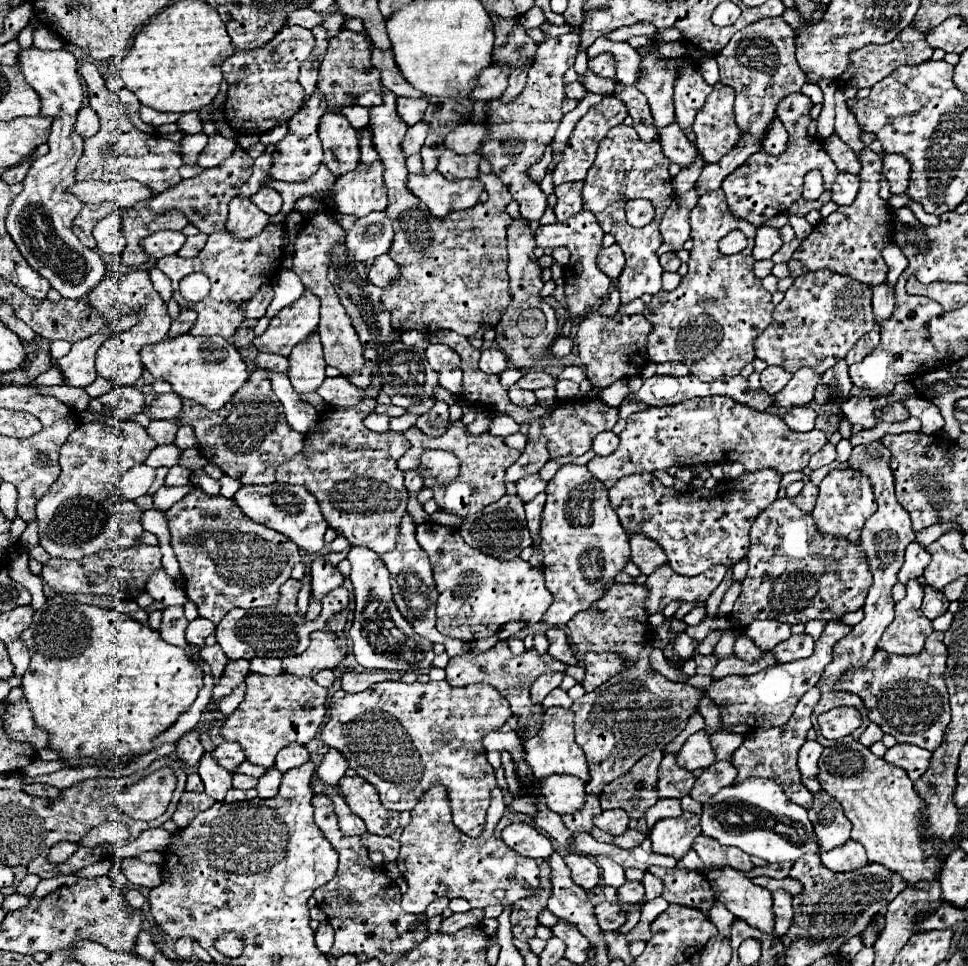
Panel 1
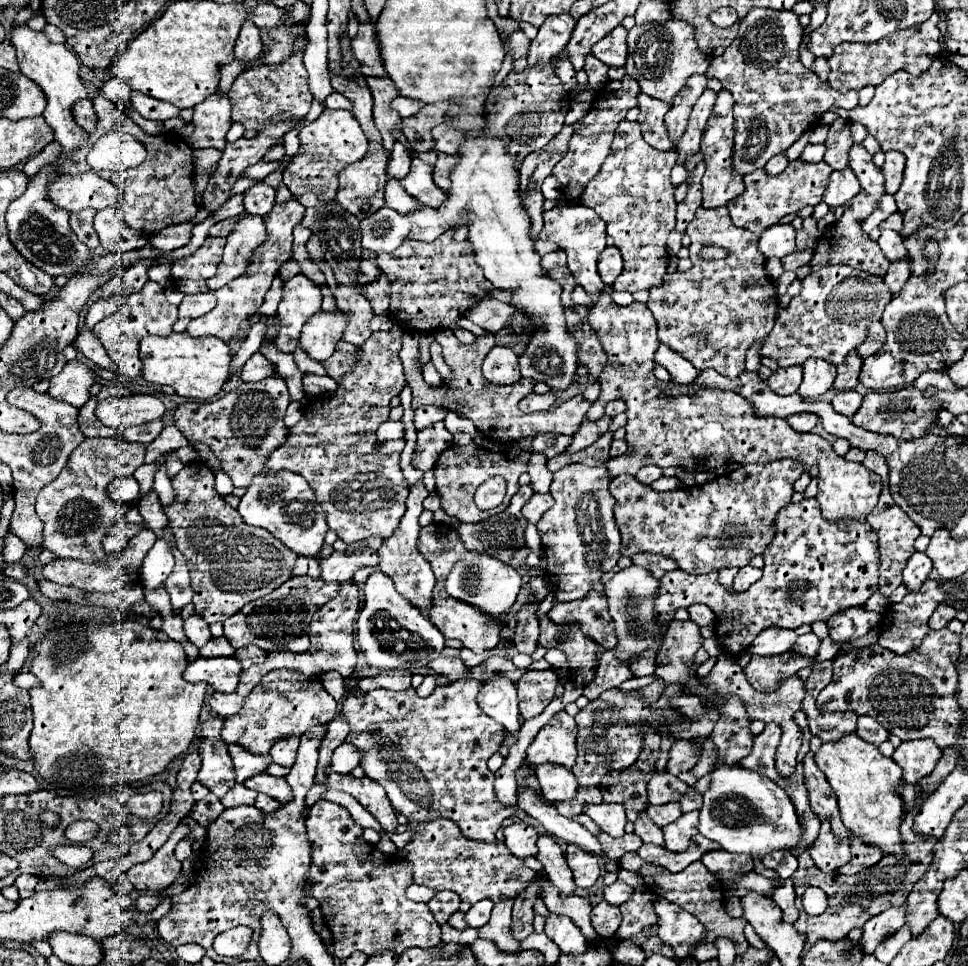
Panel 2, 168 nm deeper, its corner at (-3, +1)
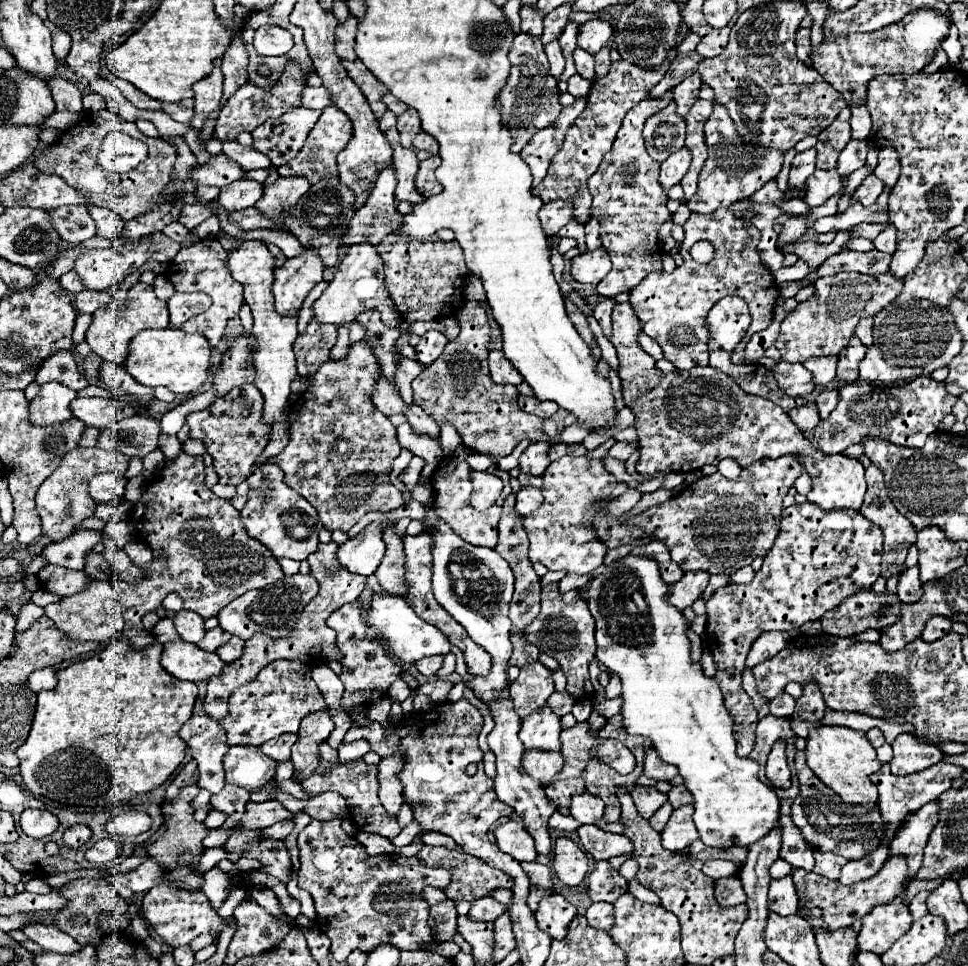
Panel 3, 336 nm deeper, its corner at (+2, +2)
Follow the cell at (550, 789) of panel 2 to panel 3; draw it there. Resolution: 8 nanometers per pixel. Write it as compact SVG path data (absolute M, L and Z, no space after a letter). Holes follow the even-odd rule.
M525 750L523 768L531 778L539 780L541 784L549 784L555 780L555 774L561 772L563 756L561 752L543 754L543 750Z

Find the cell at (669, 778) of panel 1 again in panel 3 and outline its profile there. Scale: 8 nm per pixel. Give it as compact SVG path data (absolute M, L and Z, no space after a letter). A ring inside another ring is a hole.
M633 788L631 796L639 816L645 820L649 820L655 814L655 810L661 808L663 802L667 802L667 796L657 792L655 788Z

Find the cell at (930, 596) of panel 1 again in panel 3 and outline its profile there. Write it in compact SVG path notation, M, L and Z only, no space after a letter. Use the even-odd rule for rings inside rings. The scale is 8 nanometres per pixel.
M935 616L925 624L925 630L921 634L921 640L925 642L935 642L939 638L943 638L943 634L951 632L951 620L945 616Z

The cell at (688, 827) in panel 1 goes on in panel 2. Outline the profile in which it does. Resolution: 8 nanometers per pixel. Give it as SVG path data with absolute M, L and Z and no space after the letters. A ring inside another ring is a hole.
M698 811L684 813L680 819L662 827L664 831L664 847L668 851L684 851L688 849L690 839L698 833Z

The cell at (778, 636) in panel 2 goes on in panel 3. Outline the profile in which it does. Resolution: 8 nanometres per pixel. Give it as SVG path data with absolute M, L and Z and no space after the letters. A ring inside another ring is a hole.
M767 632L761 634L747 656L747 668L755 668L759 662L765 662L769 658L773 658L777 652L783 650L783 646L787 646L789 640L789 632Z

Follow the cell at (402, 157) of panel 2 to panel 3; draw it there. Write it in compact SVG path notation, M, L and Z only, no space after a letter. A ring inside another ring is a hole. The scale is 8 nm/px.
M387 168L375 184L375 190L371 194L371 200L361 206L355 216L351 218L349 230L343 236L343 246L353 246L361 240L371 240L373 244L379 244L381 238L385 238L389 232L399 226L399 212L393 204L395 196L395 172L393 168Z

